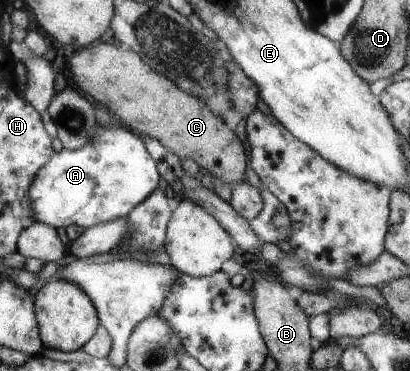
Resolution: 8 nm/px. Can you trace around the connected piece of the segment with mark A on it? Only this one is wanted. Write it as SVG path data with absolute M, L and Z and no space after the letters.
M99 125L91 142L77 150L55 152L38 172L30 188L34 217L57 229L73 224L89 228L129 216L157 188L158 161L149 153L141 138L125 126Z

